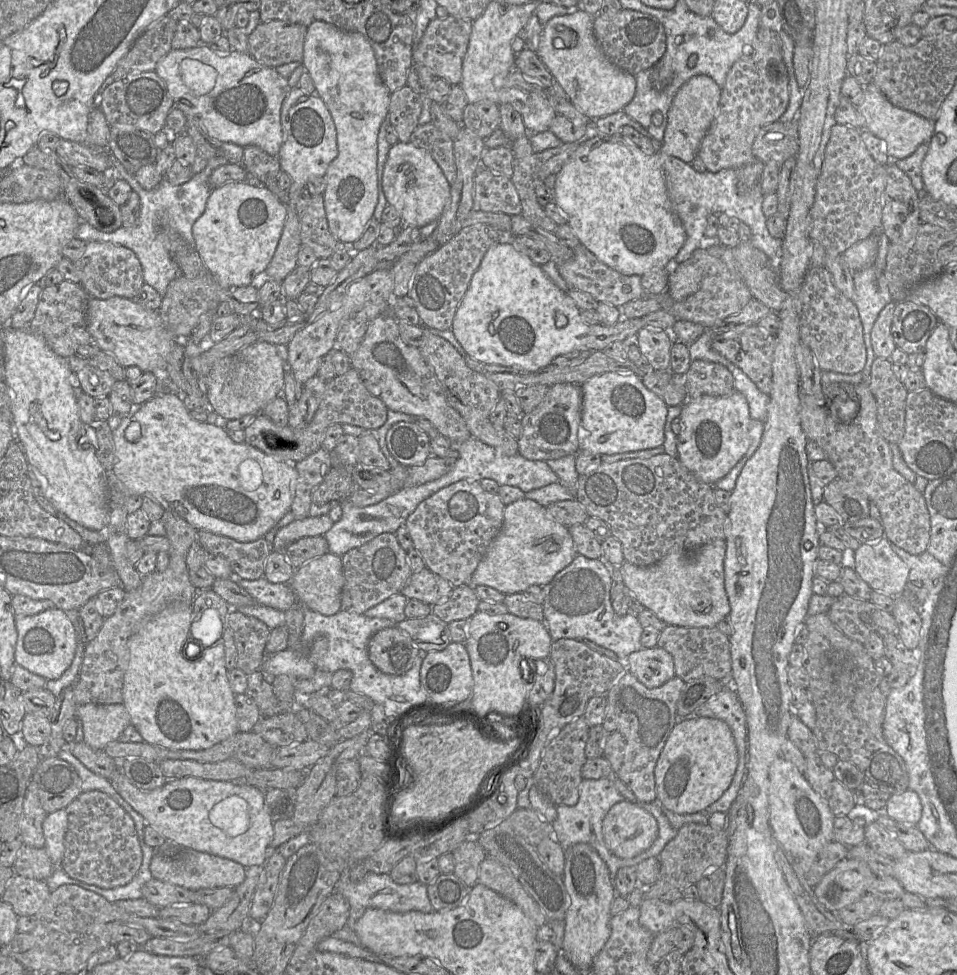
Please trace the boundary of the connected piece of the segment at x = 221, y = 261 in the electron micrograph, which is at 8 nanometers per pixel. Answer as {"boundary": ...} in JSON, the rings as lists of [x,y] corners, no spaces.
{"boundary":[[[253,181],[229,182],[212,189],[205,211],[193,224],[196,250],[208,272],[225,290],[249,286],[256,275],[266,270],[279,243],[286,220],[286,207],[266,186]]]}

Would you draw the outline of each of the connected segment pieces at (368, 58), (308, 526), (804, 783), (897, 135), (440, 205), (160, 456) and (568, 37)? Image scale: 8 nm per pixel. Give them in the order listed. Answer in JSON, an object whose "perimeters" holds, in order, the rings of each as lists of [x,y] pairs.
{"perimeters":[[[[314,20],[307,28],[302,64],[313,80],[316,93],[330,111],[336,127],[338,155],[329,164],[325,174],[324,207],[328,227],[337,243],[352,245],[362,236],[378,202],[378,133],[388,115],[392,93],[380,77],[372,46],[359,32],[341,30],[329,23]]],[[[329,515],[295,519],[281,528],[275,535],[272,550],[283,550],[293,542],[311,536],[324,536],[334,525]]],[[[777,757],[769,768],[769,823],[774,839],[795,859],[816,859],[827,843],[832,841],[835,816],[826,801],[812,789],[804,775],[783,757]]],[[[873,82],[863,86],[864,101],[858,110],[865,118],[865,128],[885,142],[890,159],[901,160],[915,152],[919,145],[929,144],[935,129],[934,120],[894,106]]],[[[398,142],[390,147],[384,165],[383,191],[387,202],[395,207],[403,225],[421,228],[438,221],[450,199],[450,184],[431,154],[411,142]]],[[[179,393],[157,394],[140,406],[135,406],[133,411],[114,421],[113,443],[115,453],[115,464],[112,469],[114,475],[121,481],[130,494],[149,496],[158,502],[164,510],[182,517],[196,530],[204,530],[214,534],[232,538],[238,542],[252,542],[265,536],[282,518],[291,510],[298,473],[296,462],[276,461],[261,450],[243,443],[234,442],[228,435],[225,428],[218,427],[207,422],[199,422],[193,419],[184,405],[183,395]]],[[[577,8],[569,14],[551,18],[543,26],[536,53],[563,87],[570,101],[591,119],[598,119],[623,110],[631,102],[636,92],[636,79],[633,74],[613,64],[604,54],[594,34],[594,17]]]]}

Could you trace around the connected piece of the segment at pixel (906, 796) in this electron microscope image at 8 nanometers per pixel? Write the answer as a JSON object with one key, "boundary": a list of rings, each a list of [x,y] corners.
{"boundary":[[[907,789],[891,795],[883,811],[899,823],[916,826],[921,818],[922,805],[918,794]]]}

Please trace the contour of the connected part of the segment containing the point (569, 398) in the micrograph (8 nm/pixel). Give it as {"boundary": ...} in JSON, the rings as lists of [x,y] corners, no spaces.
{"boundary":[[[558,383],[550,386],[544,400],[530,413],[523,414],[522,436],[517,439],[518,453],[529,460],[552,460],[579,452],[578,429],[581,422],[582,391],[580,385]]]}

